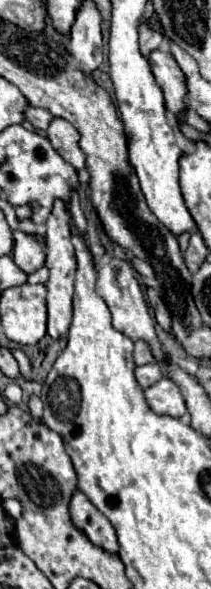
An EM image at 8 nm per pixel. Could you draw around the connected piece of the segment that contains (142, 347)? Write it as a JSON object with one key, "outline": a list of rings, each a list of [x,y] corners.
{"outline":[[[136,341],[134,361],[136,361],[136,365],[146,365],[146,363],[154,363],[154,361],[156,361],[156,359],[152,357],[152,351],[148,349],[148,343],[146,343],[146,341]]]}

